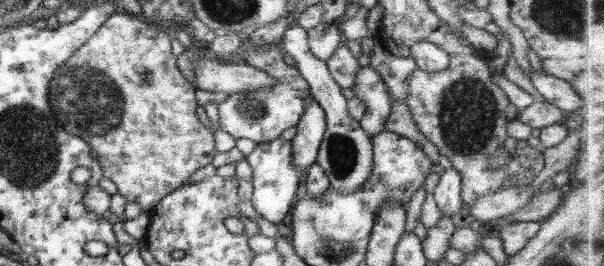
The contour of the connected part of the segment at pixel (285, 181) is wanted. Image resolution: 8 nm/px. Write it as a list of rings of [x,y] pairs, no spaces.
[[[277,138],[271,142],[261,142],[246,157],[251,169],[253,169],[254,190],[251,203],[265,220],[269,220],[273,224],[280,223],[291,212],[291,206],[297,196],[297,189],[301,184],[300,172],[294,164],[292,147],[291,141]]]

